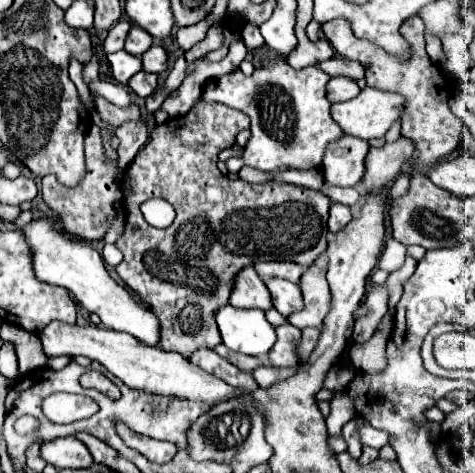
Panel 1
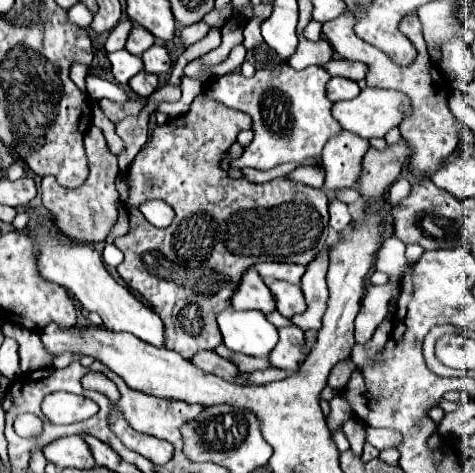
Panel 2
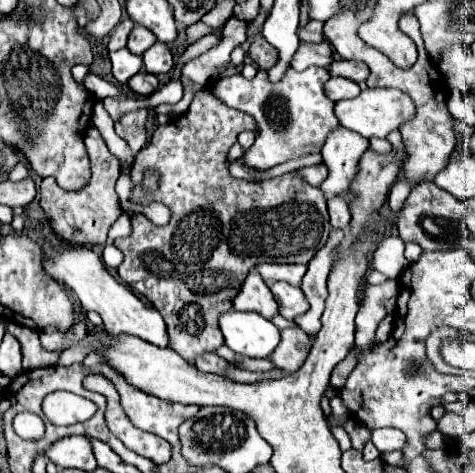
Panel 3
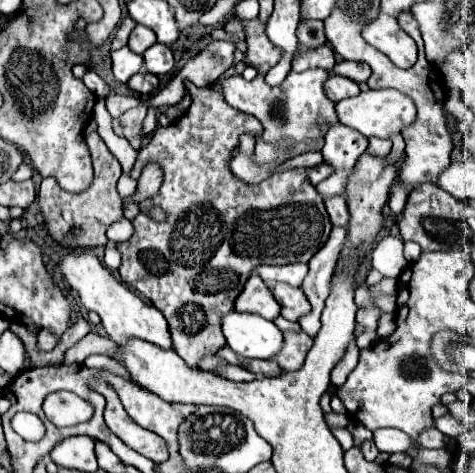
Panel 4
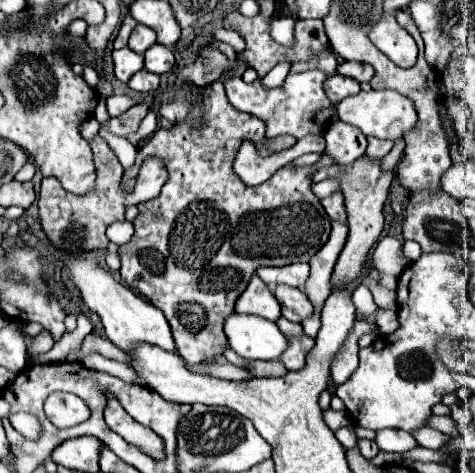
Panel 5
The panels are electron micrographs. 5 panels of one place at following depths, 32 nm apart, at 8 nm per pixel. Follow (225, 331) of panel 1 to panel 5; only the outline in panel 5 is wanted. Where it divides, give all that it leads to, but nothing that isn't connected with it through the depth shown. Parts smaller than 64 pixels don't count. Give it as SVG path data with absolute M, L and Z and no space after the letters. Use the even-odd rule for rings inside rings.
M230 314L224 322L230 348L248 360L276 360L286 348L286 336L270 320L254 314Z

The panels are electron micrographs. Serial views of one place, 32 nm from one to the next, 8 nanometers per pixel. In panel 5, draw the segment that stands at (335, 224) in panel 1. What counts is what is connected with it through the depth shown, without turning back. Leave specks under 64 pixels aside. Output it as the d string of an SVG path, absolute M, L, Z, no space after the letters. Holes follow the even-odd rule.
M338 192L336 196L328 196L322 200L324 208L326 208L326 214L330 216L330 220L334 222L340 222L340 224L346 224L346 206L344 206L344 196Z

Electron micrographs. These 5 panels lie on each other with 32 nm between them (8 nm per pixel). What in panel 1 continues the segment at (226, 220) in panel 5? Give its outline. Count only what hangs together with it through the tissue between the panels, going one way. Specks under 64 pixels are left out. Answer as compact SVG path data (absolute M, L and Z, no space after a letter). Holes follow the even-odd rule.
M198 100L188 114L170 118L168 122L156 126L148 144L136 154L136 160L132 160L120 178L124 188L122 202L126 210L126 230L116 242L116 248L124 254L124 260L116 266L116 272L160 320L158 348L178 352L182 356L192 354L198 348L214 348L222 342L214 314L220 306L228 304L232 280L240 268L250 266L256 260L282 260L310 266L320 254L326 252L326 222L330 210L328 196L288 184L248 184L244 180L228 180L228 176L218 170L218 152L230 148L236 134L246 130L250 122L228 120L228 112L232 110L234 108L222 104L200 104ZM150 198L164 198L174 206L176 220L172 226L154 228L144 220L140 204Z

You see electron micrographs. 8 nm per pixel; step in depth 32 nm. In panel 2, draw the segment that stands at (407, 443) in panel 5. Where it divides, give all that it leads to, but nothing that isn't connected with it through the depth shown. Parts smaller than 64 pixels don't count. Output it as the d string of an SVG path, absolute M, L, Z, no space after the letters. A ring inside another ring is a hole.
M364 426L366 432L366 442L376 446L378 450L384 448L396 448L396 440L400 440L400 436L396 436L396 432L388 432L388 430L376 430L372 426Z

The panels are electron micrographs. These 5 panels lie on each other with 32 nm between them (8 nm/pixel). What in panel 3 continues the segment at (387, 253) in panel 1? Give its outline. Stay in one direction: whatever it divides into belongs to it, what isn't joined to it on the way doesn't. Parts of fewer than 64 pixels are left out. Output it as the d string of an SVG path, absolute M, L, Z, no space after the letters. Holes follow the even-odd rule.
M386 238L378 244L372 260L372 268L386 274L388 278L398 278L406 268L404 242L400 238Z

